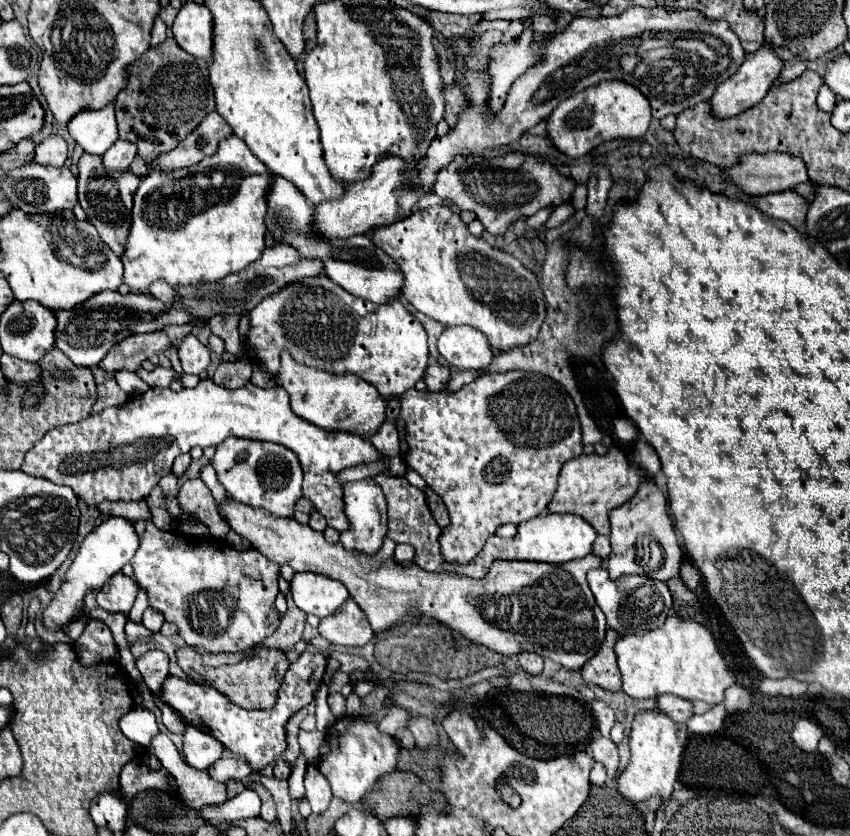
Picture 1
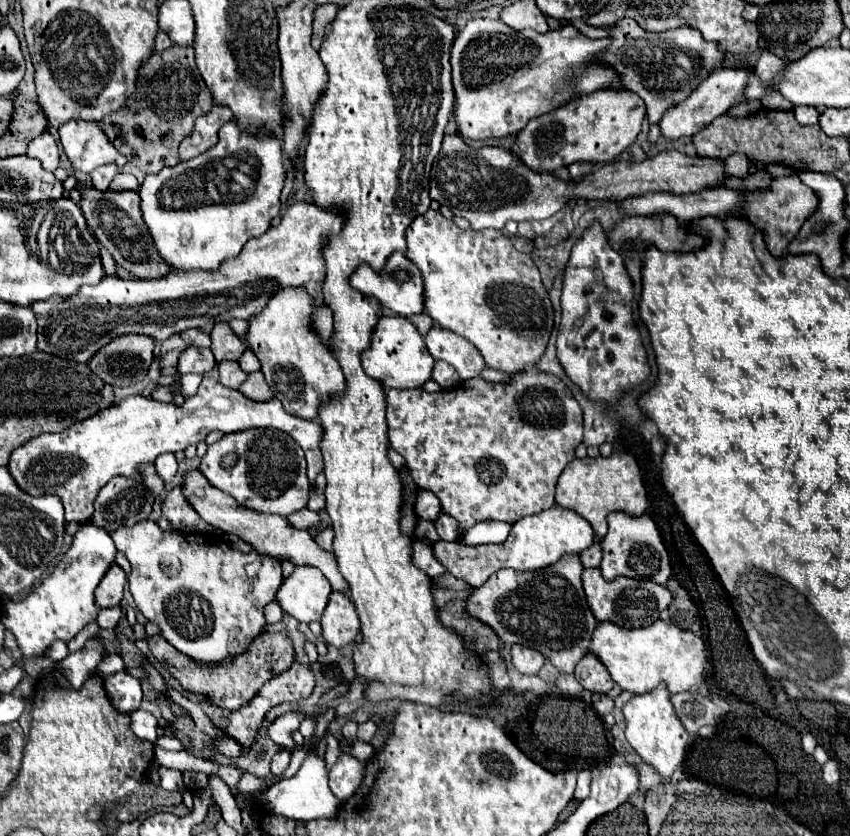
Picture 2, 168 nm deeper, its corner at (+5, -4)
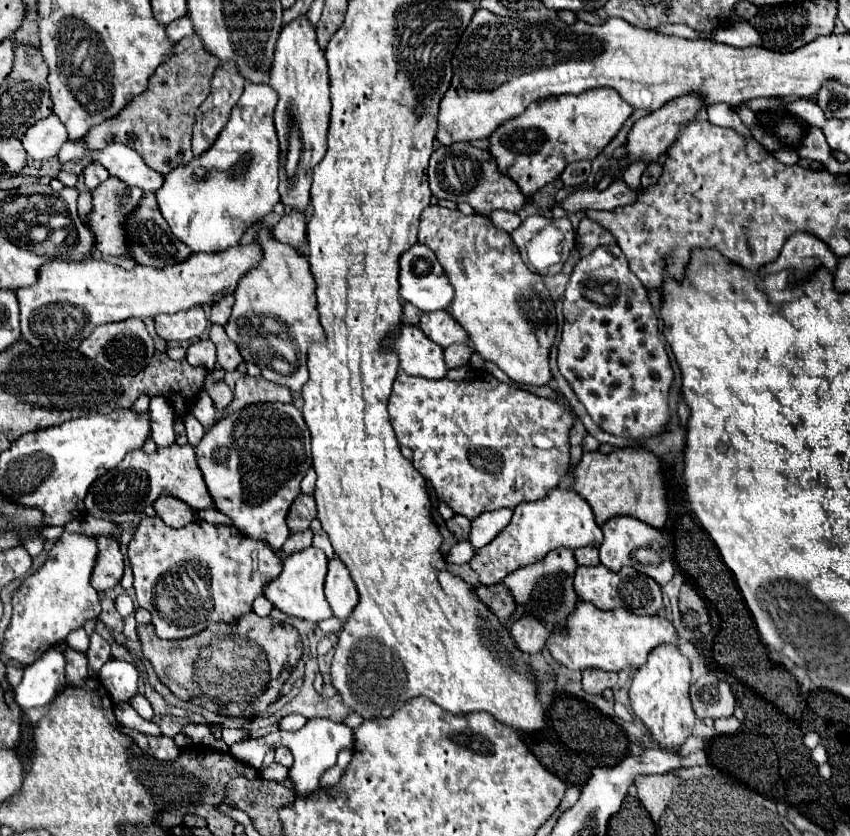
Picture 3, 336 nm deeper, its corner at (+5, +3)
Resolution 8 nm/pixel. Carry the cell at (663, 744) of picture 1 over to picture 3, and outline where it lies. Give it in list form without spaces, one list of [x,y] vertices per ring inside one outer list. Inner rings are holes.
[[[658,645],[652,649],[646,665],[634,675],[630,687],[634,715],[642,719],[660,747],[680,747],[692,735],[696,715],[690,701],[690,677],[690,661],[676,649],[676,645]]]

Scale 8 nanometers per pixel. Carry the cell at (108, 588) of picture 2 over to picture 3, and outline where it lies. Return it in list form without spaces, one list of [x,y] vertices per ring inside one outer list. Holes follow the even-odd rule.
[[[94,535],[94,539],[98,545],[98,557],[96,557],[96,565],[92,569],[90,585],[96,591],[108,591],[122,579],[124,557],[120,553],[120,545],[118,545],[116,537]]]

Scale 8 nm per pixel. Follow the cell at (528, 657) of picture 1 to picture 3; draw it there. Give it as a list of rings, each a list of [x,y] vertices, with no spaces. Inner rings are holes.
[[[524,613],[520,615],[514,625],[510,627],[510,633],[518,645],[518,649],[526,655],[538,653],[544,649],[544,643],[550,635],[550,631],[546,629],[546,625],[542,625],[542,621],[538,621],[538,617]]]

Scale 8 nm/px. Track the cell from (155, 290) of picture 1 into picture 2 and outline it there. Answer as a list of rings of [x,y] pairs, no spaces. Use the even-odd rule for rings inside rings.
[[[78,186],[78,192],[82,194],[80,208],[86,218],[88,228],[94,232],[98,242],[112,254],[118,266],[126,268],[132,276],[142,278],[142,280],[154,280],[166,276],[168,268],[166,264],[158,258],[156,248],[152,244],[152,238],[146,230],[146,224],[142,220],[140,212],[140,196],[136,190],[130,192],[98,192],[94,186]]]

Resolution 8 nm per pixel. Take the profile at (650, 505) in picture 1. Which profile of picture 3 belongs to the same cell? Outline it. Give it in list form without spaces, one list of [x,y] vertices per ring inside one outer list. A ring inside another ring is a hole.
[[[614,517],[602,527],[604,541],[600,547],[600,563],[610,571],[620,571],[624,565],[638,569],[652,577],[658,585],[666,585],[674,577],[674,563],[672,563],[672,545],[670,541],[656,531],[654,527],[634,519],[634,517]]]

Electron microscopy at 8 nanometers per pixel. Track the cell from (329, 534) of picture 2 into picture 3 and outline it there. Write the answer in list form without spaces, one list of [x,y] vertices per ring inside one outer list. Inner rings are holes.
[[[324,531],[314,533],[314,543],[312,543],[312,545],[314,545],[314,547],[318,547],[318,549],[322,549],[322,551],[326,553],[326,557],[328,557],[328,559],[332,559],[332,557],[334,557],[334,549],[332,549],[330,539],[326,537],[326,533],[324,533]]]

